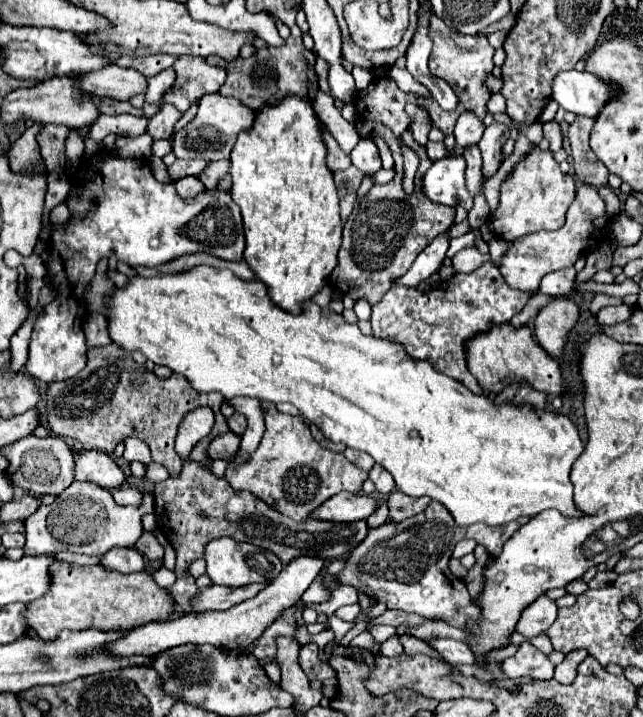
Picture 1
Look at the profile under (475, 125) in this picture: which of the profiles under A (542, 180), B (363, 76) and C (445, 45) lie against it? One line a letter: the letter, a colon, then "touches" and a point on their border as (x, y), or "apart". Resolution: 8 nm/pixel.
A: apart
B: apart
C: touches (461, 113)

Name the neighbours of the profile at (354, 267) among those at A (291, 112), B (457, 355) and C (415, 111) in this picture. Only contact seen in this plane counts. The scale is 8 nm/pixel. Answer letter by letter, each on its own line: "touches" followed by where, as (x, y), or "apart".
A: touches (337, 252)
B: touches (382, 296)
C: touches (415, 139)

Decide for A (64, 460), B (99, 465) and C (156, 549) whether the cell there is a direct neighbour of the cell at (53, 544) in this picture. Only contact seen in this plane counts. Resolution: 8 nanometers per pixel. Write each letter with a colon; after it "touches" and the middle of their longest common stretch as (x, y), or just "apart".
A: touches (66, 488)
B: touches (93, 483)
C: touches (138, 538)

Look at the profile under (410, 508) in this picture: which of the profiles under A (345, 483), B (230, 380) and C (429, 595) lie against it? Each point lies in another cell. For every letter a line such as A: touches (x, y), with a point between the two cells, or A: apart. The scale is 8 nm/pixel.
A: apart
B: touches (413, 496)
C: touches (413, 515)

